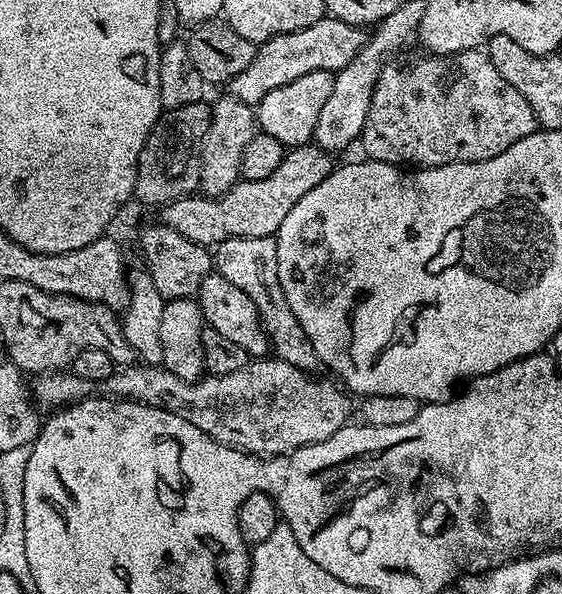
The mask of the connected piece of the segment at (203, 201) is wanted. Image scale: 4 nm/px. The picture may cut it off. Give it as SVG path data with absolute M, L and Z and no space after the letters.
M313 143L295 145L287 152L286 158L280 163L280 167L276 167L276 171L272 171L272 175L255 181L239 179L229 191L221 193L219 197L207 197L205 195L179 197L177 201L170 202L161 210L161 220L168 227L180 231L180 235L192 239L192 243L207 247L223 241L226 237L274 237L278 232L280 223L284 223L288 211L292 207L296 207L296 203L300 203L300 199L304 199L304 195L308 195L308 191L312 191L312 187L316 187L324 179L328 179L328 175L336 167L335 162L330 162L330 157L331 154L327 150Z

